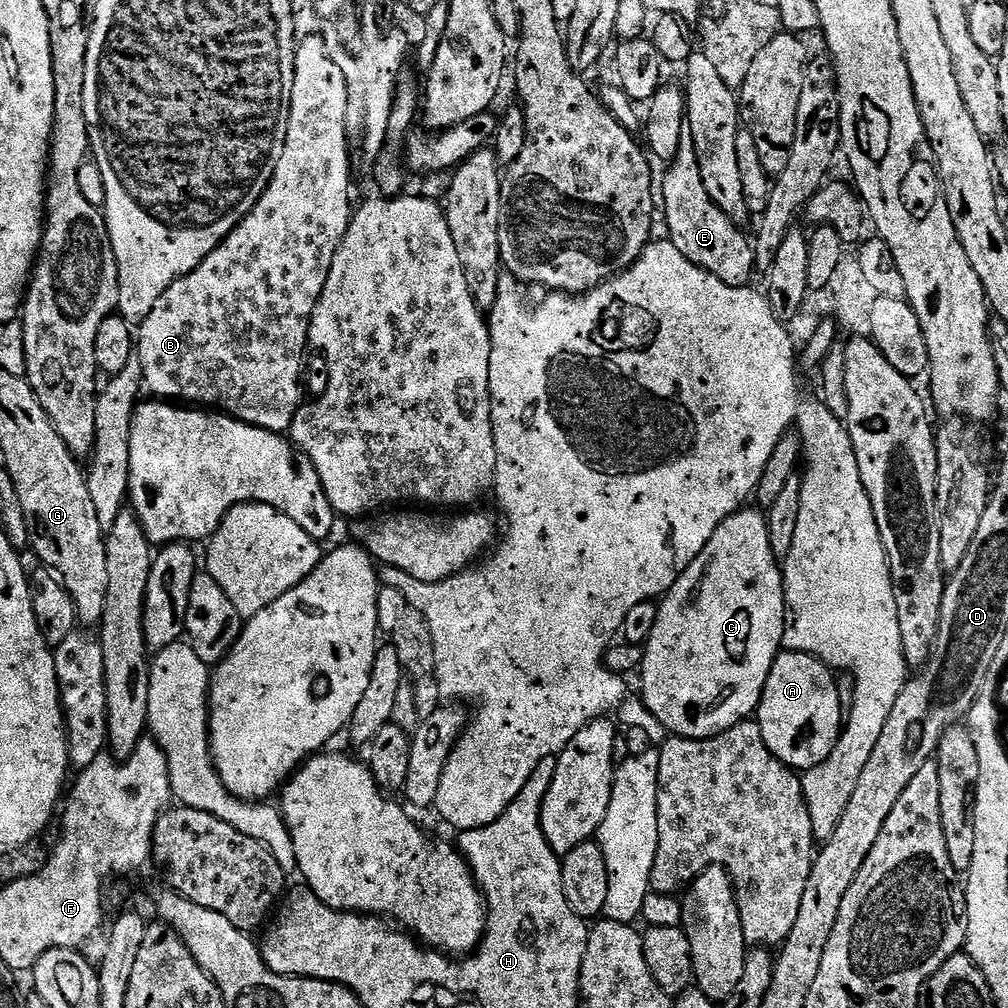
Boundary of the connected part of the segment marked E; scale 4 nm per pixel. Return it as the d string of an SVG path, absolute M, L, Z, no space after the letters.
M687 130L682 134L680 149L675 158L667 165L668 173L664 176L664 220L668 223L667 239L690 262L699 268L704 268L711 276L716 276L726 286L742 288L746 286L746 278L754 278L756 268L756 253L751 239L748 240L738 230L737 221L731 220L726 224L728 217L717 204L706 194L706 186L702 186L702 170L698 170L698 158L694 150L694 134Z

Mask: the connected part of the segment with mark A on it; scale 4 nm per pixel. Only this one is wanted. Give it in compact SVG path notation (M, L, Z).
M784 650L772 663L762 690L758 723L766 746L793 770L807 770L826 762L840 741L846 708L840 705L840 688L832 676L833 669L805 652Z

